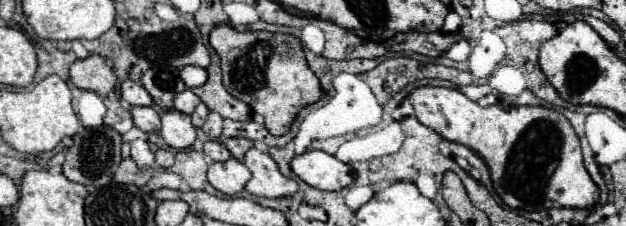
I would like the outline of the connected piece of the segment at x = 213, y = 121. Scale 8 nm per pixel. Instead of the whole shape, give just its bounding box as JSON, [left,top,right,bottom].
[203,112,223,138]

